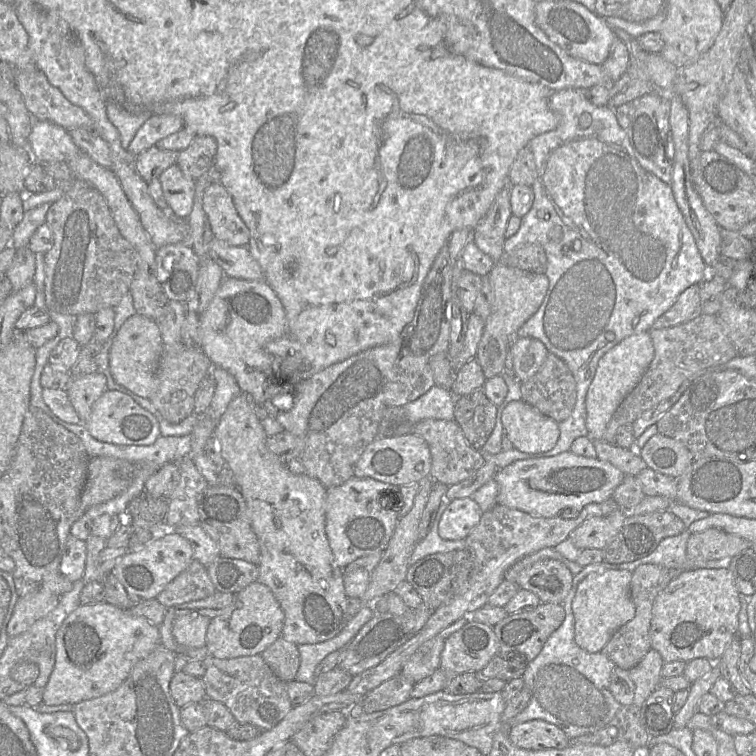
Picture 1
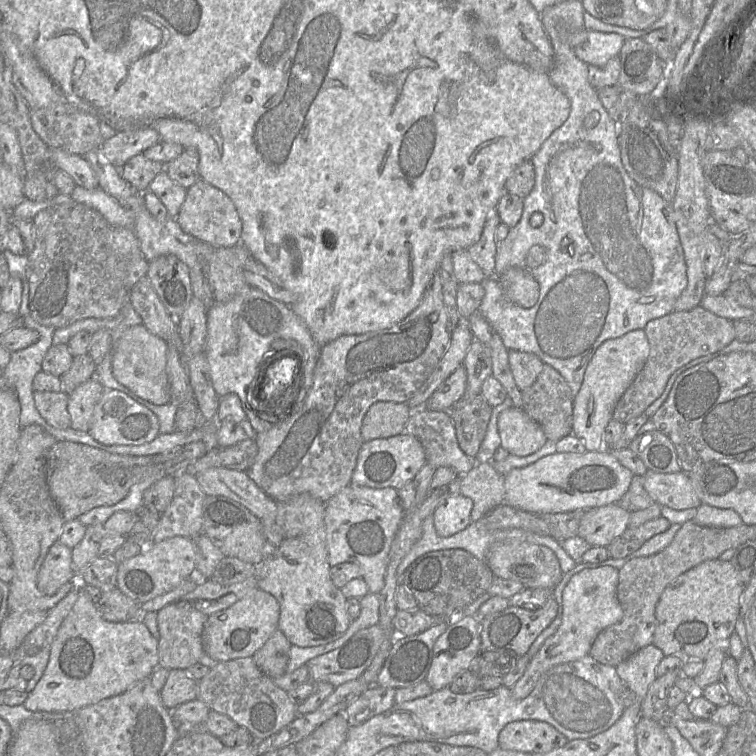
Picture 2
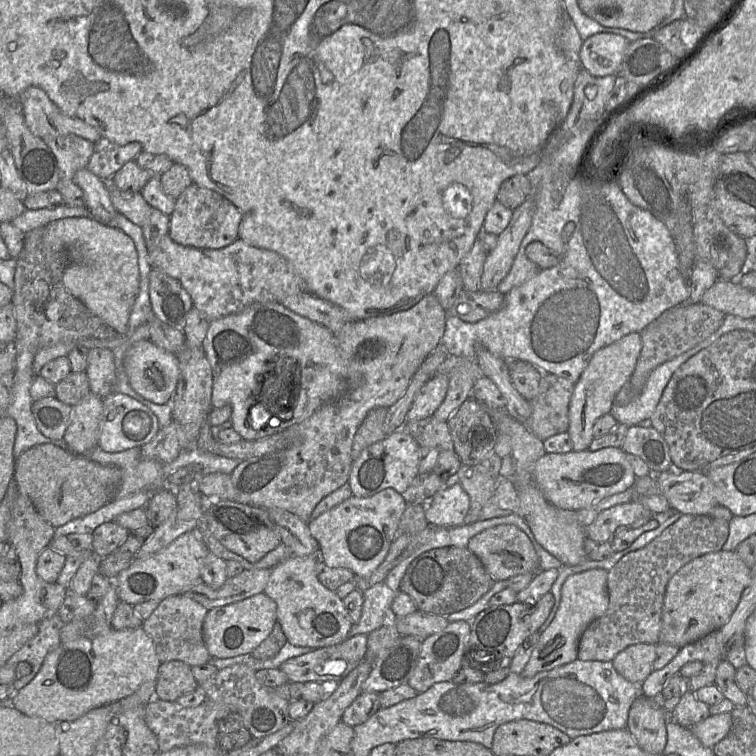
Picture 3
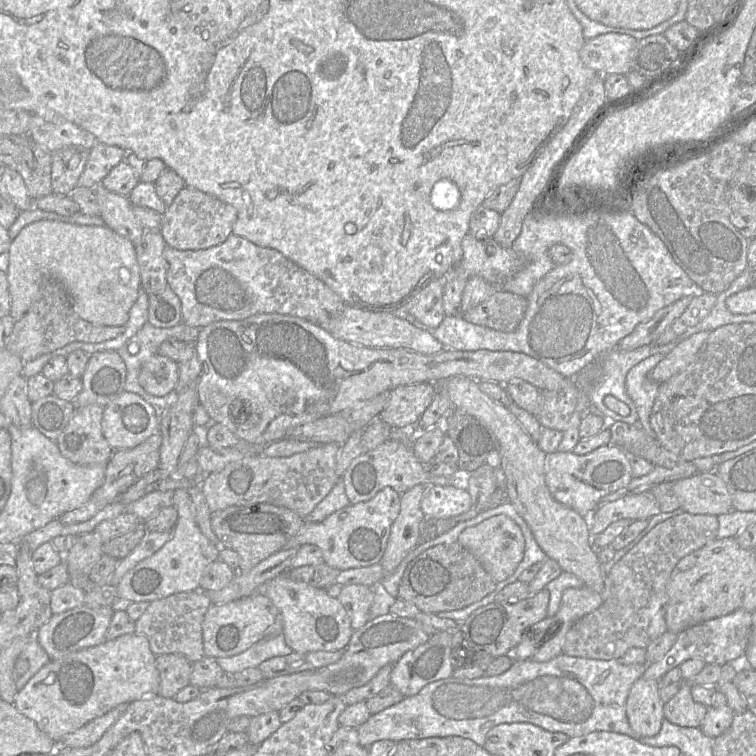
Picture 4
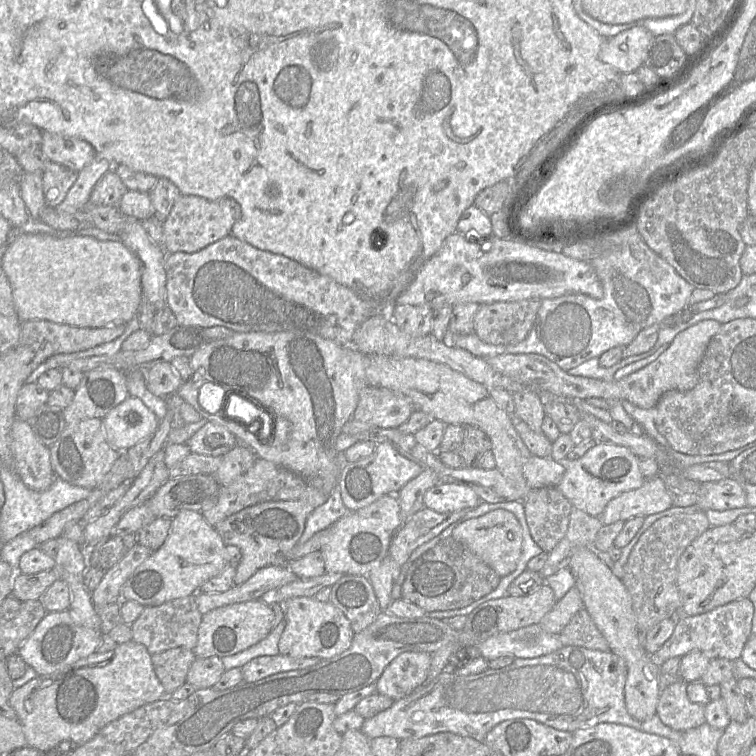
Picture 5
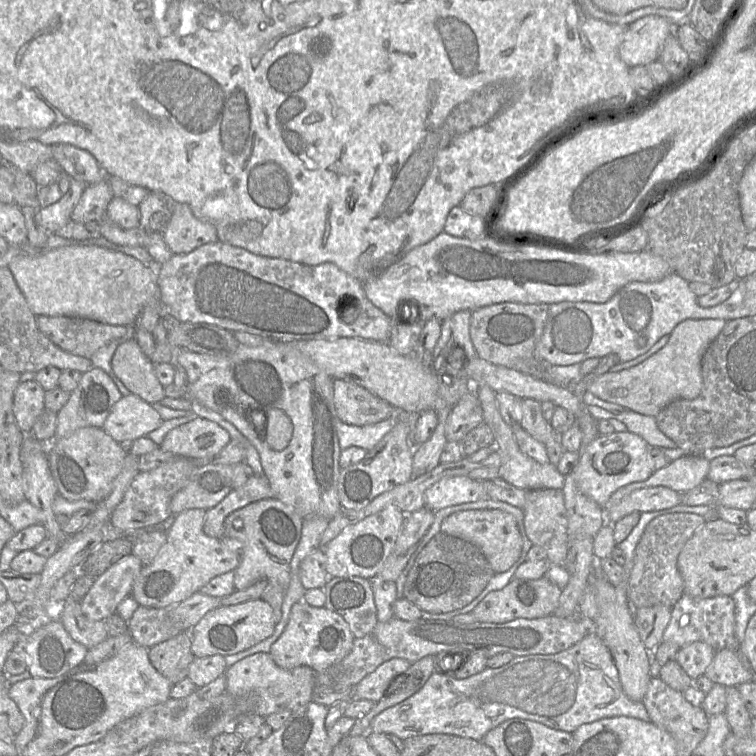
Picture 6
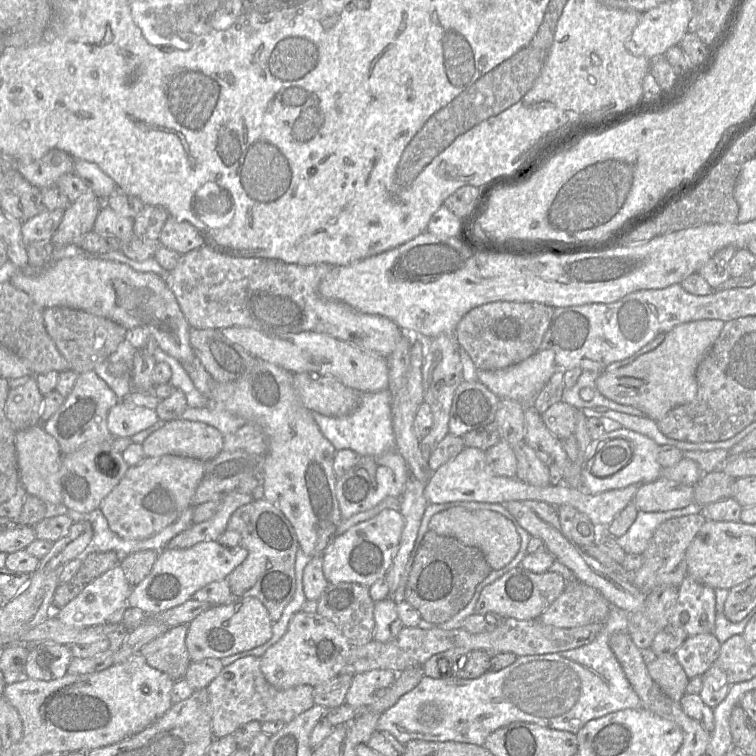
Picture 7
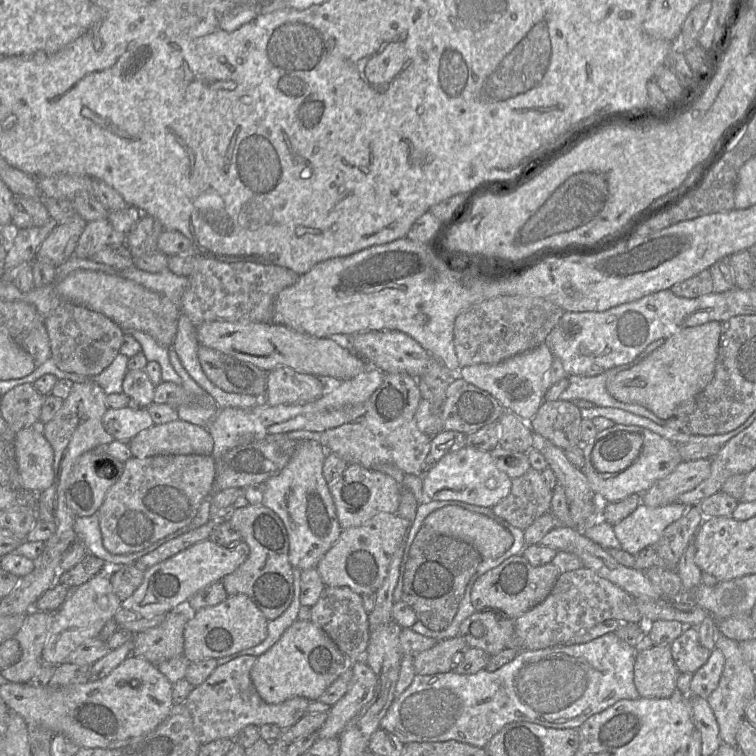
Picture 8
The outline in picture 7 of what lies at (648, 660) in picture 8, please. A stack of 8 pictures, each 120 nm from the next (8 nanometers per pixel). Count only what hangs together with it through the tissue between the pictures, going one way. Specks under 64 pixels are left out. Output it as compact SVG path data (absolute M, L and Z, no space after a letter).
M675 654L653 656L647 663L653 681L672 700L679 701L686 693L689 678Z

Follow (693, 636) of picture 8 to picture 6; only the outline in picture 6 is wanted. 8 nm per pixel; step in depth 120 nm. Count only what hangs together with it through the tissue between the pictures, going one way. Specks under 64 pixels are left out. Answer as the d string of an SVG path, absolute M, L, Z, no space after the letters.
M694 642L680 648L677 661L691 679L696 679L705 675L716 652L705 642Z

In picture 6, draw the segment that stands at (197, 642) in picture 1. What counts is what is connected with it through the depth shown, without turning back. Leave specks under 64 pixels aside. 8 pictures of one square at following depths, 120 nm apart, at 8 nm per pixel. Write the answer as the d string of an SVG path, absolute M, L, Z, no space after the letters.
M139 606L127 621L132 640L147 649L169 640L184 630L179 621L173 621L168 609Z

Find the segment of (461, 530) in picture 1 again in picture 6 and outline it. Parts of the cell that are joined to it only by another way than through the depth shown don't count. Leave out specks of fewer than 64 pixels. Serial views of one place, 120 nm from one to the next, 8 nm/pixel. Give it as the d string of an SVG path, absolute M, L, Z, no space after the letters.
M466 476L445 477L425 491L425 506L433 511L488 499L482 480Z

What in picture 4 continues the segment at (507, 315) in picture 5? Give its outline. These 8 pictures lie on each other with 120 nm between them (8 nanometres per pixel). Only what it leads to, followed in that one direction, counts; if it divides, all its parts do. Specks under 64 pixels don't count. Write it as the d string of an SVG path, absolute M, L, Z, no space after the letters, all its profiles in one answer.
M497 289L462 317L470 323L508 333L518 327L527 305L526 297Z

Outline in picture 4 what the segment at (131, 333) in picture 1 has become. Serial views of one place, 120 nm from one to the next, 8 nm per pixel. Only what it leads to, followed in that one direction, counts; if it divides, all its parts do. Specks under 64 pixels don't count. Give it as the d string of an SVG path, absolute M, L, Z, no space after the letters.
M159 355L145 361L138 377L141 387L156 397L171 397L179 380L179 364Z

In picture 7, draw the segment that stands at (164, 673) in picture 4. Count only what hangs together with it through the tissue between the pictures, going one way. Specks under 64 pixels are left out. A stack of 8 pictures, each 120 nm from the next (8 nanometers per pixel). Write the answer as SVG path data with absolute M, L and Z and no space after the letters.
M187 625L171 626L164 634L144 645L139 653L149 666L169 675L174 681L184 678L191 660L186 648Z

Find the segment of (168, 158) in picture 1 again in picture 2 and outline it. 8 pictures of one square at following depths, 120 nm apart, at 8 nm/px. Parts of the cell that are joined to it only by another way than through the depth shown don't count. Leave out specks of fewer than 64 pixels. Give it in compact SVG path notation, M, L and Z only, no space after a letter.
M139 154L129 159L121 168L120 173L125 181L136 191L148 191L152 180L165 169L165 164L155 162Z

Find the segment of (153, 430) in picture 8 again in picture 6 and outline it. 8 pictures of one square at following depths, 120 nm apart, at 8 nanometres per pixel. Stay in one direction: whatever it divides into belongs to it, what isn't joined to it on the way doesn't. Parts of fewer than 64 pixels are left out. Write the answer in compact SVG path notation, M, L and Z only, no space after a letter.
M196 417L170 430L159 448L178 457L201 459L213 457L230 440L229 433L217 423Z

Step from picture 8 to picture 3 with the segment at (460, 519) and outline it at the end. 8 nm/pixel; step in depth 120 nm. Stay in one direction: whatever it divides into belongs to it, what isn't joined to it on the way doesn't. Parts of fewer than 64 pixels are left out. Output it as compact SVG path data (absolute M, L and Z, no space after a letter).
M497 525L473 536L468 547L482 562L495 581L507 580L521 574L537 574L540 570L539 557L529 537L514 525Z

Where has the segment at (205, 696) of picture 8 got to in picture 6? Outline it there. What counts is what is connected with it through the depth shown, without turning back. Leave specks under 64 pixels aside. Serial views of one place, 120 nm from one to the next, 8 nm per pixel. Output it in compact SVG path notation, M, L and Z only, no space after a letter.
M259 652L239 660L228 667L226 677L226 692L234 696L257 694L258 703L255 714L264 718L284 710L297 711L312 701L315 687L315 671L308 666L298 666L293 669L279 667L269 653Z

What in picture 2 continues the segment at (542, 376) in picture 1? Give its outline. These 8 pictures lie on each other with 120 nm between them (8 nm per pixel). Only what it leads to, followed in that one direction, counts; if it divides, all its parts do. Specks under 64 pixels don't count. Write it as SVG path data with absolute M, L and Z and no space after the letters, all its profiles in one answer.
M544 364L544 368L535 382L522 391L522 409L543 429L547 440L558 441L572 433L573 394L563 376L552 366Z

